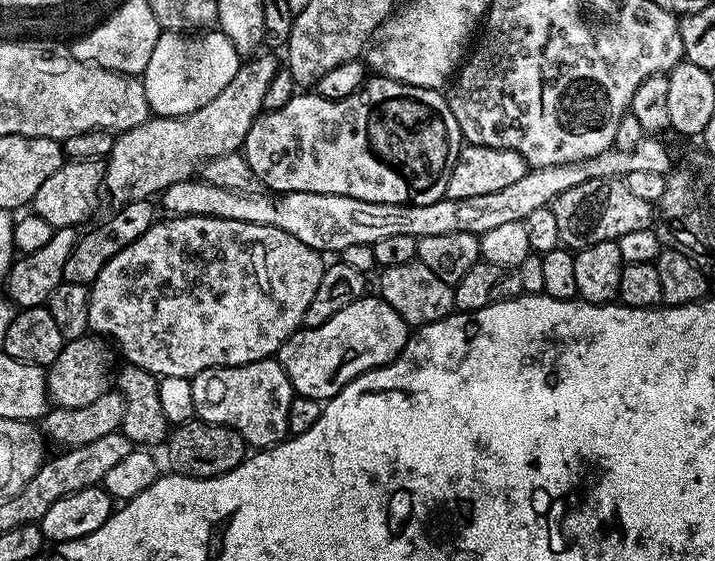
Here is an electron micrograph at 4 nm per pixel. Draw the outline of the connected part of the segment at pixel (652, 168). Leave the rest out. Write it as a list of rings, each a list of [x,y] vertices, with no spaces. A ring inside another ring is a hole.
[[[644,136],[630,151],[608,149],[593,160],[578,160],[575,164],[559,164],[545,168],[533,168],[518,182],[494,194],[478,194],[474,198],[450,198],[445,196],[429,204],[391,204],[390,202],[362,202],[358,198],[346,198],[338,194],[314,194],[313,192],[282,192],[279,194],[246,194],[214,186],[203,178],[189,178],[174,182],[159,193],[158,204],[169,217],[213,216],[223,220],[250,222],[258,226],[274,226],[310,246],[321,254],[339,254],[346,246],[376,244],[378,238],[393,234],[410,234],[414,237],[430,234],[474,234],[482,237],[484,232],[497,229],[506,222],[525,221],[539,207],[549,207],[570,186],[595,179],[622,178],[637,171],[656,172],[667,175],[673,167],[669,150],[652,136]]]

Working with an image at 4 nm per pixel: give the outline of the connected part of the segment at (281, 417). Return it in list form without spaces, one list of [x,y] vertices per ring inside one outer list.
[[[279,359],[255,360],[229,368],[204,368],[191,377],[191,382],[196,416],[211,424],[233,428],[253,449],[271,448],[289,435],[288,415],[294,393]]]

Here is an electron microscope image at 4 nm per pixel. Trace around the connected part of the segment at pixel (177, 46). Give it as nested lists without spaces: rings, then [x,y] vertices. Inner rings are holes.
[[[219,30],[185,34],[183,31],[161,31],[142,74],[146,102],[156,116],[185,116],[218,98],[226,90],[230,78],[238,74],[242,57]]]

